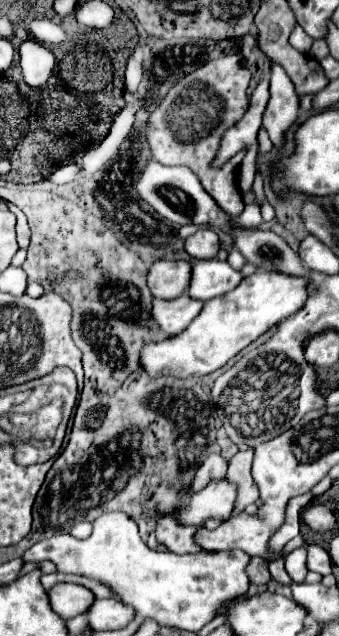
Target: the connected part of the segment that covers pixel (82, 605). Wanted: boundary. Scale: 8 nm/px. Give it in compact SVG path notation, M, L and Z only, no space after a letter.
M56 584L48 592L48 596L50 596L52 610L58 612L64 620L88 612L92 602L96 600L88 588L78 584Z

